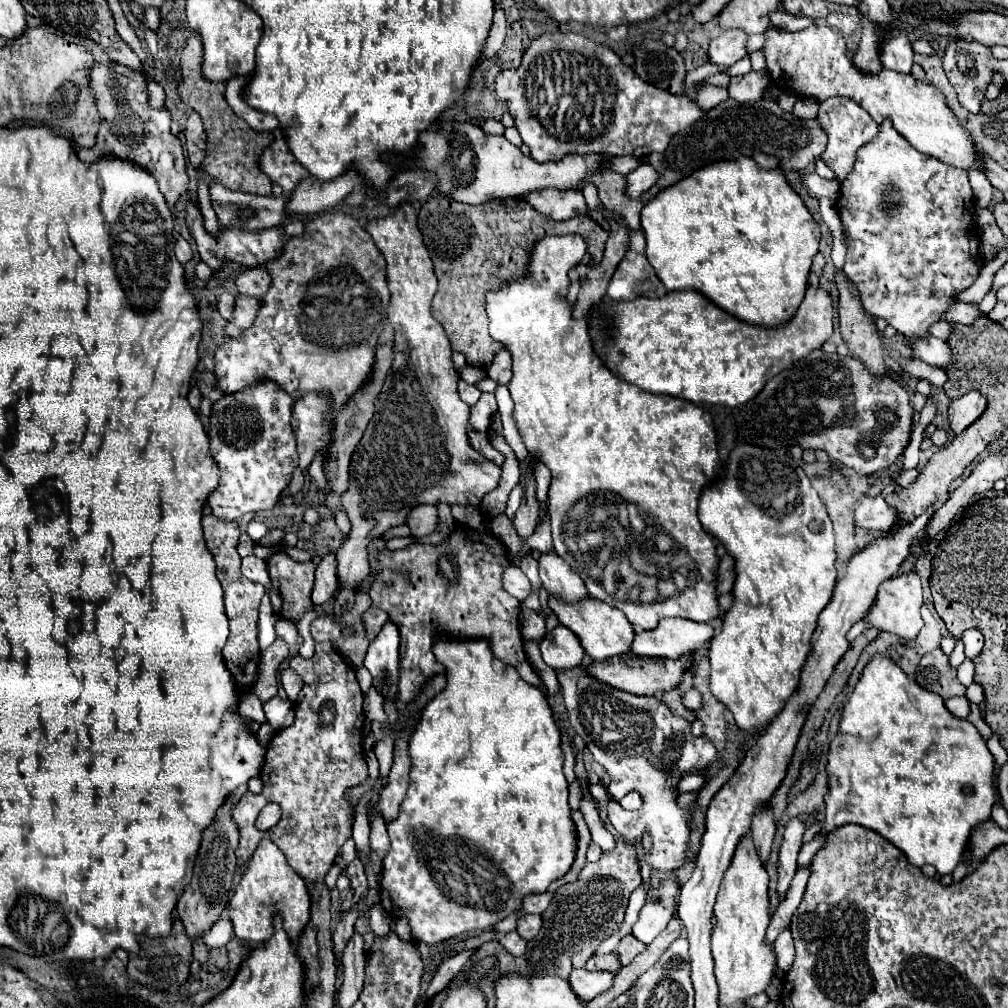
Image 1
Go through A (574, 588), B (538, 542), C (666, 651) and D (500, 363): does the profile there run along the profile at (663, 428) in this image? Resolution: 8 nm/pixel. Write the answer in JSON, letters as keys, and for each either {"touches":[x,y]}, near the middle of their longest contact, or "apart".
{"A":{"touches":[573,570]},"B":{"touches":[549,524]},"C":{"touches":[668,617]},"D":{"touches":[511,364]}}

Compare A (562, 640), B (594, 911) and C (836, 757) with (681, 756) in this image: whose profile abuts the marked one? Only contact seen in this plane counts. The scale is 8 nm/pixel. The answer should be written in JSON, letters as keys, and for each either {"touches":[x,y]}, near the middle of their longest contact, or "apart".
{"A":{"touches":[570,669]},"B":{"touches":[631,844]},"C":"apart"}

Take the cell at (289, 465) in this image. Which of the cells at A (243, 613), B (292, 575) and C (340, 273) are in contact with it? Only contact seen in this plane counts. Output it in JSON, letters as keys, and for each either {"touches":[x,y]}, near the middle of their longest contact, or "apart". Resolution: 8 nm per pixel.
{"A":{"touches":[219,517]},"B":"apart","C":{"touches":[253,383]}}

